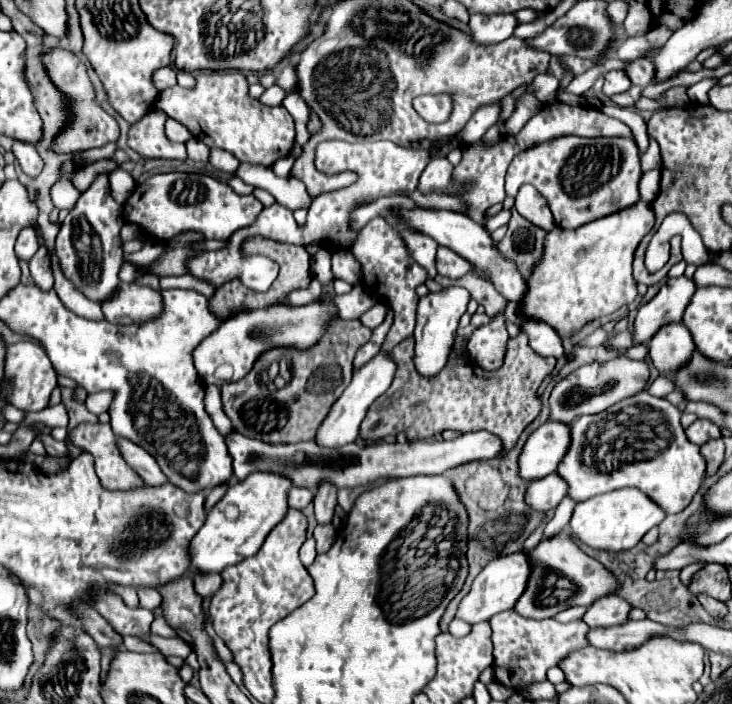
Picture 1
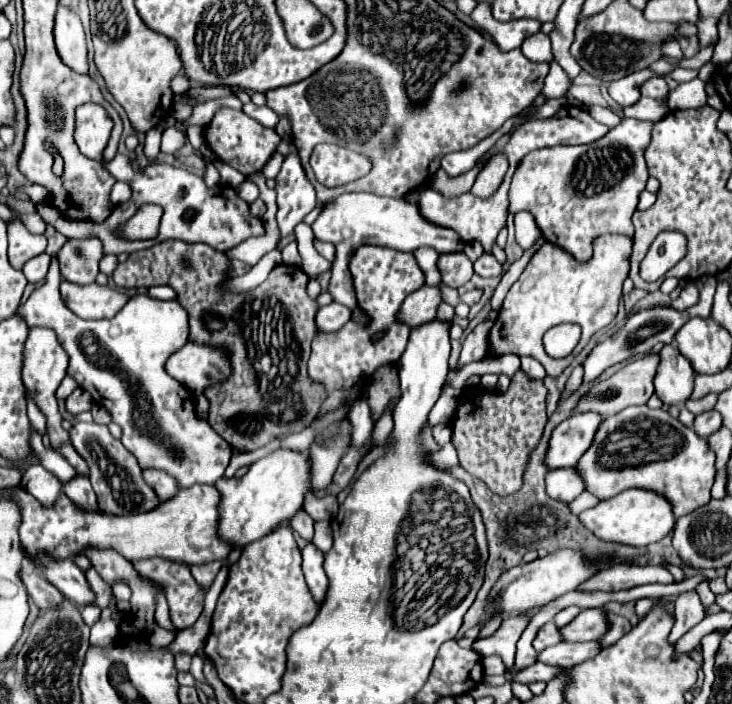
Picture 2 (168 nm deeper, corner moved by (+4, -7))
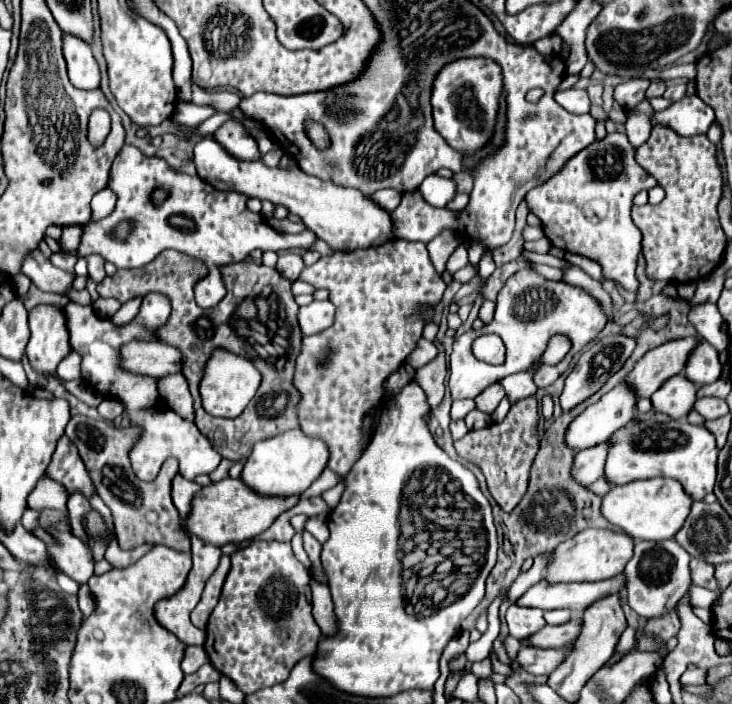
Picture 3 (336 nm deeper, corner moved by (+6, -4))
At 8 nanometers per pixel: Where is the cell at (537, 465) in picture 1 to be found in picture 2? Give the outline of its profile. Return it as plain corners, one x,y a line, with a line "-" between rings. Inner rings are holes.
580,413
562,421
552,431
552,437
544,455
544,463
550,469
574,467
576,461
590,447
602,419
604,417
596,413

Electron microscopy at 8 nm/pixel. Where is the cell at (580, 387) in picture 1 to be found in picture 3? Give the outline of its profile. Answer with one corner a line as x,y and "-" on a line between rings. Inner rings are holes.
698,336
666,342
646,352
626,376
626,382
636,390
638,398
650,398
668,378
680,374
688,362
692,348
700,342

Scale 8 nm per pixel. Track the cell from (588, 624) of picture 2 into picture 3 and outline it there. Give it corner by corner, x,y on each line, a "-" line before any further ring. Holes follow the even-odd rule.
572,618
562,626
544,626
542,632
532,634
532,638
522,640
522,644
534,648
560,648
570,644
578,636
578,632
580,632
580,618

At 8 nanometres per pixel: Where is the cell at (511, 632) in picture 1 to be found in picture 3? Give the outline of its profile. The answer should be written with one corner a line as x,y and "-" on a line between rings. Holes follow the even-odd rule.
512,604
506,612
506,624
508,624
510,636
524,640
524,638
536,634
546,624
542,614
544,612
538,608
520,608
520,606

